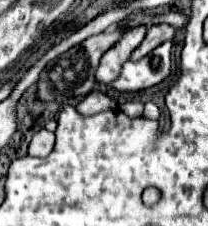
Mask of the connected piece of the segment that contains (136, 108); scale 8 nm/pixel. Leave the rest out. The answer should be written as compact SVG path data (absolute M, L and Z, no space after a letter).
M128 101L128 103L120 105L120 111L124 111L128 117L140 117L144 111L144 103L142 101Z

